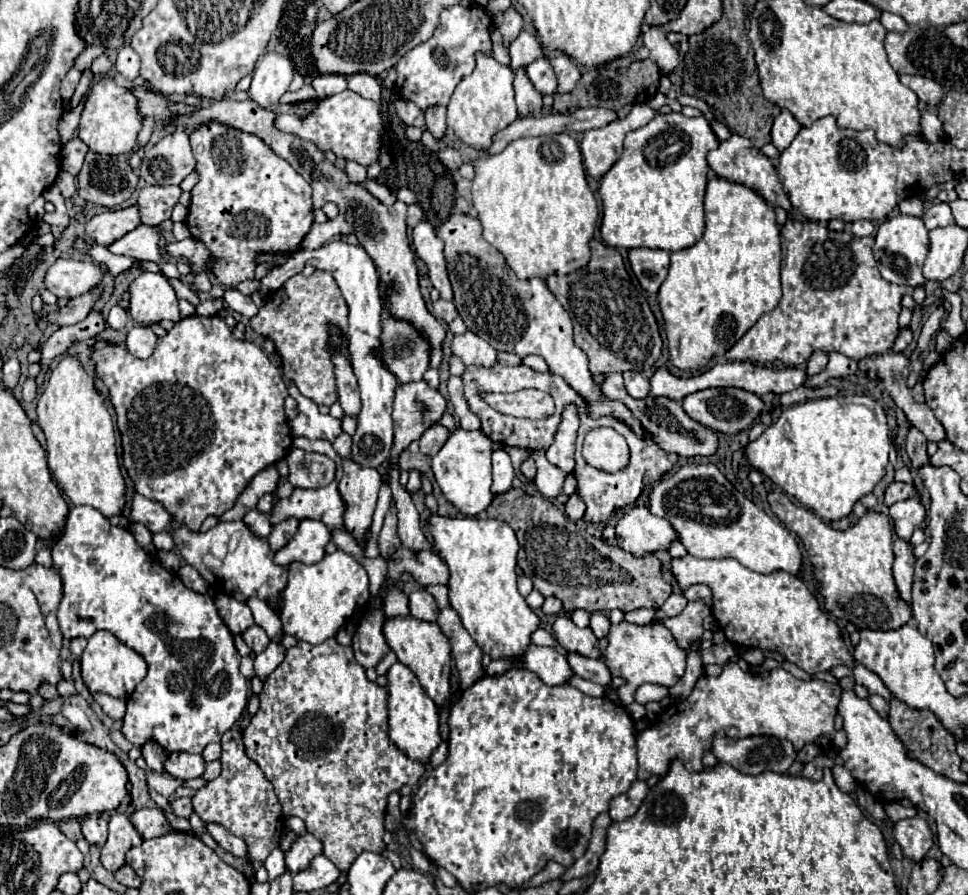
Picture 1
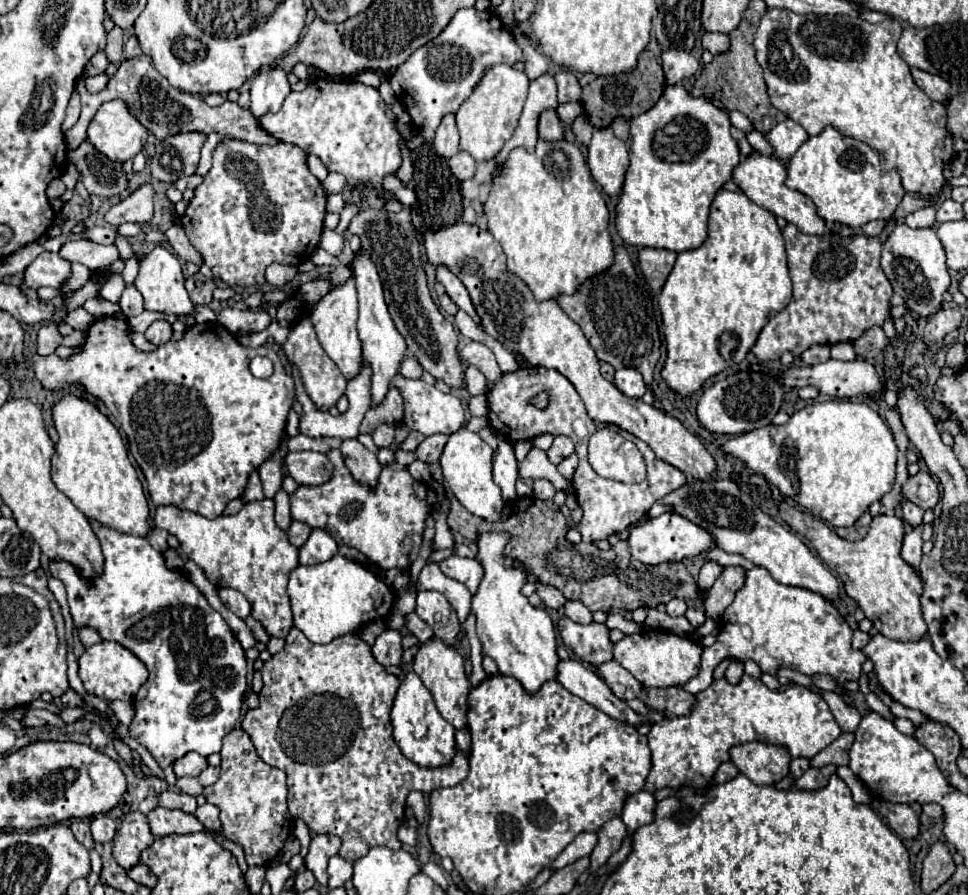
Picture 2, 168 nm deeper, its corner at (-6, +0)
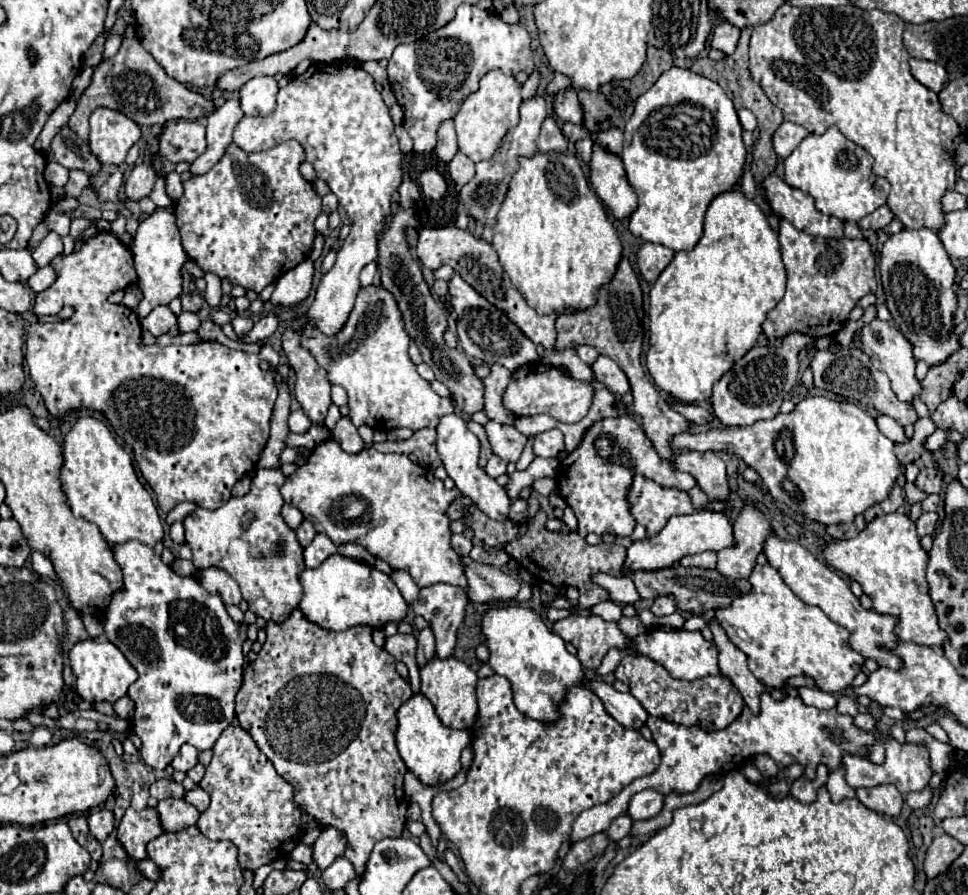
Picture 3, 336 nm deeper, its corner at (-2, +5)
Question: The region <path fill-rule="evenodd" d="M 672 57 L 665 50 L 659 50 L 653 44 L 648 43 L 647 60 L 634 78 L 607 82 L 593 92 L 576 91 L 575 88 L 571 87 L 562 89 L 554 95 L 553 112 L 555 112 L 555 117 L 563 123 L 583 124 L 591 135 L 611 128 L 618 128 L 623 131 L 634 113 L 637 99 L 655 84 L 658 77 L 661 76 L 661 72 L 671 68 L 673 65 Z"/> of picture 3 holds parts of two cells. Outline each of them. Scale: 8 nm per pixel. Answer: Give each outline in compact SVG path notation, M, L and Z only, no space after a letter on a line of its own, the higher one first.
M648 43L647 60L634 78L607 82L593 92L577 91L578 100L583 109L583 125L588 130L588 133L594 135L597 132L603 132L611 128L618 128L623 131L626 123L628 123L634 113L637 99L655 84L658 77L661 76L661 72L671 68L673 65L672 57L665 50L659 50L653 44Z
M568 87L554 95L553 112L563 123L583 124L583 109L575 88Z

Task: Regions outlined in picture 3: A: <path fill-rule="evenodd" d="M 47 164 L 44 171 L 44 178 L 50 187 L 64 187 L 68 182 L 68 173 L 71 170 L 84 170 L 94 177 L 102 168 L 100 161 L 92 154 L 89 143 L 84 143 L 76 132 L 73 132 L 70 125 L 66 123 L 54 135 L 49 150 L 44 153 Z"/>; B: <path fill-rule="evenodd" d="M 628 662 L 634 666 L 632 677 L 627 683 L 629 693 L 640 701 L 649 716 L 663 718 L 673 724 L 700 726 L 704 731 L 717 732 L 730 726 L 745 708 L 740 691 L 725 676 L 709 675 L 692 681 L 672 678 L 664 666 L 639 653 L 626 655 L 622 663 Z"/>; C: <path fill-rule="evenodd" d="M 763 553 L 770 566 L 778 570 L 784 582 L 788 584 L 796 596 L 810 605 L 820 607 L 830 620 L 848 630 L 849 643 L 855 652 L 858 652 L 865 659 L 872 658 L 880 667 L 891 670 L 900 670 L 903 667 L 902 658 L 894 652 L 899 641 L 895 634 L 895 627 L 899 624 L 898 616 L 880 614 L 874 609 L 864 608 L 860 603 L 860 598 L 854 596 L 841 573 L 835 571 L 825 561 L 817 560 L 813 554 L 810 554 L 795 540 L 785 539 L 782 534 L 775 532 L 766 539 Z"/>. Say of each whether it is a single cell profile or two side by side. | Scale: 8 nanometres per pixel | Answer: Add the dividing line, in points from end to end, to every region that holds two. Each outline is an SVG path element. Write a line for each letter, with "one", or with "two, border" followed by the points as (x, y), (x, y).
A: two, border (47, 161), (52, 160), (61, 163), (68, 171)
B: one
C: one

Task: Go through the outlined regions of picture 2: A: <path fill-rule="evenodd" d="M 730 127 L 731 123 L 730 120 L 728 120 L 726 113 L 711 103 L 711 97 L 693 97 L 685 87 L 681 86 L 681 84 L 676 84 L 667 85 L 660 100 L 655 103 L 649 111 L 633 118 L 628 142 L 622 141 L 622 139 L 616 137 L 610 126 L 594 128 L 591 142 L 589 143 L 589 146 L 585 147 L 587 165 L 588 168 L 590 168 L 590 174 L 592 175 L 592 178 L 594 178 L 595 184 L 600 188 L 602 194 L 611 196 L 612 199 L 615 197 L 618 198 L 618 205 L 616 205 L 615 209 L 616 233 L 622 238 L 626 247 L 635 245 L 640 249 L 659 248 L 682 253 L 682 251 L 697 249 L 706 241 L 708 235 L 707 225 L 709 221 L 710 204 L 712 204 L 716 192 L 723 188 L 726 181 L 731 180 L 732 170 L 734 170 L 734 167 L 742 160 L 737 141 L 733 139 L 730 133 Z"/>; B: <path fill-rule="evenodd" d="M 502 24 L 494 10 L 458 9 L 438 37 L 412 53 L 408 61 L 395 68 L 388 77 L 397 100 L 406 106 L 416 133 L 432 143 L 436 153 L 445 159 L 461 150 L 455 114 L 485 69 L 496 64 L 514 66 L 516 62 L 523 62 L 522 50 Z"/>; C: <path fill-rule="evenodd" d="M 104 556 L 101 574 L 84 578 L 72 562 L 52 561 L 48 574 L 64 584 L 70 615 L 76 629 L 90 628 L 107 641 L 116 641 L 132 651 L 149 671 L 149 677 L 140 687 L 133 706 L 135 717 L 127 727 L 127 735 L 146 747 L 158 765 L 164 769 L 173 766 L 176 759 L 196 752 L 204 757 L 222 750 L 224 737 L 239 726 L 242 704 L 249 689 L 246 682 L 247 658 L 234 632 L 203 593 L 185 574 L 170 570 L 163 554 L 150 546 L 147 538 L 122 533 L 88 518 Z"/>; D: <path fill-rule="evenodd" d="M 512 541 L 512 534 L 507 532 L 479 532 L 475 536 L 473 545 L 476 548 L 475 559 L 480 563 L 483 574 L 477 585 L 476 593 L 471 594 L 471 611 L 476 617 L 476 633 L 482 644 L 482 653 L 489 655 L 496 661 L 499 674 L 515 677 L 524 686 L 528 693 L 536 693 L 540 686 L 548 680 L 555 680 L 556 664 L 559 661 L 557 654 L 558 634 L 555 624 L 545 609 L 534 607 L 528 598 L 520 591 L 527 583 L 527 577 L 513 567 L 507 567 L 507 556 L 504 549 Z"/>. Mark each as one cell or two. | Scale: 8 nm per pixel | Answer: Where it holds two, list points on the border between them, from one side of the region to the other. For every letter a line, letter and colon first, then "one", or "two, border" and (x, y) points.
A: two, border (628, 142), (628, 166), (619, 194), (616, 196)
B: two, border (454, 114), (448, 113), (439, 122), (434, 131), (432, 142)
C: one
D: one

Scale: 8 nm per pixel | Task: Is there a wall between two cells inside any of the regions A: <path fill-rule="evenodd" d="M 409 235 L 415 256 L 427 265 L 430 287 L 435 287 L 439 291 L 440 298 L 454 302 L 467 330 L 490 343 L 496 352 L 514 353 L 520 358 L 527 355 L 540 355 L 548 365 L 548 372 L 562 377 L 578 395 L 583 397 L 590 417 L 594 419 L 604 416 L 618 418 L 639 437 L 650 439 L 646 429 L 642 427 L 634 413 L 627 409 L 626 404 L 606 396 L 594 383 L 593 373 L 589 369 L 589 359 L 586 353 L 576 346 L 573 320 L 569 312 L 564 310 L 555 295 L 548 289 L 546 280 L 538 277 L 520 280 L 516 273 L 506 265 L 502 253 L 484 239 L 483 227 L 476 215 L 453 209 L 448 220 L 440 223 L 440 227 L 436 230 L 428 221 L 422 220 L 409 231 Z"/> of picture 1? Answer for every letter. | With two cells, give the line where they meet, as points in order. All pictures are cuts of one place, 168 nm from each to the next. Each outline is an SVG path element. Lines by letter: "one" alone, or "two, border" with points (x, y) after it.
A: two, border (436, 230), (436, 235), (443, 245), (443, 257), (448, 280), (453, 292), (453, 300)

